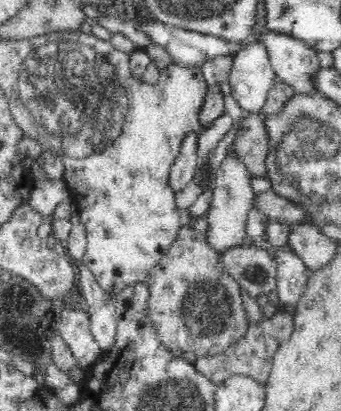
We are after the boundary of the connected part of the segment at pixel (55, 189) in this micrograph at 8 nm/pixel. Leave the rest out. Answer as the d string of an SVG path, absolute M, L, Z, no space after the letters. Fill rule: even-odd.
M51 178L43 182L33 179L29 204L42 218L52 216L57 205L69 200L71 200L69 188L62 179L57 181Z

